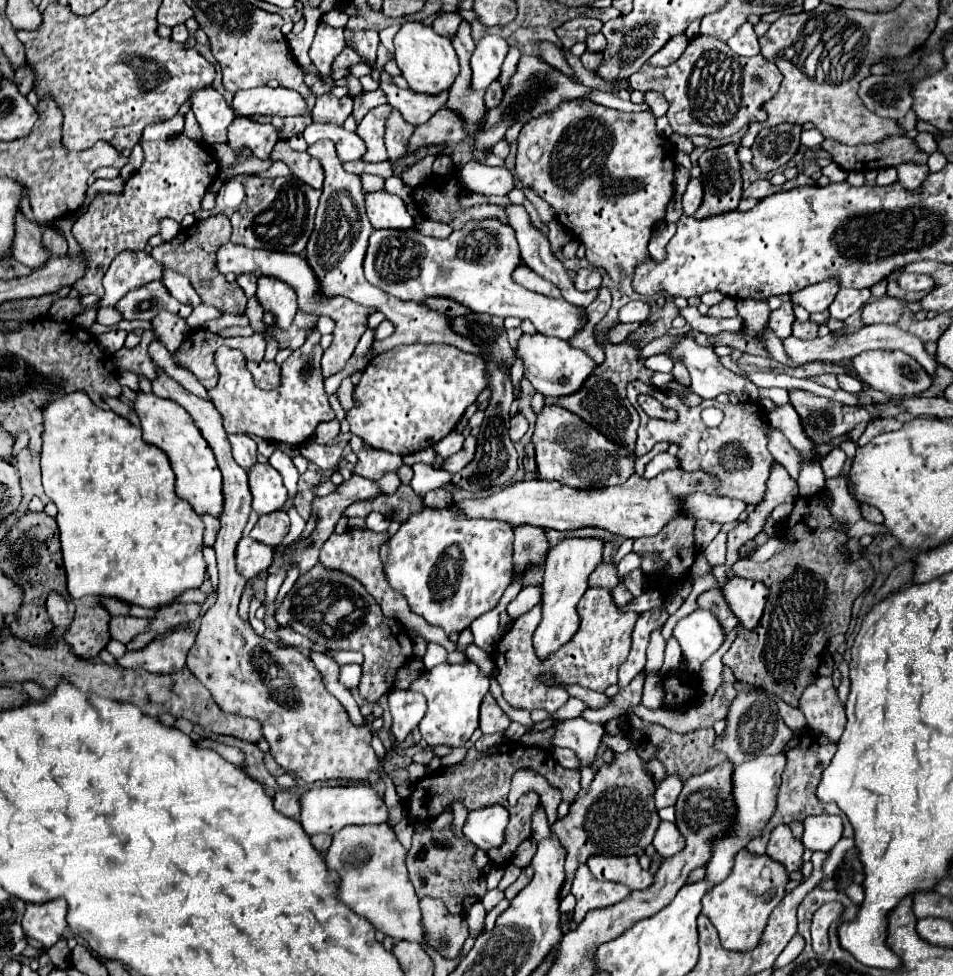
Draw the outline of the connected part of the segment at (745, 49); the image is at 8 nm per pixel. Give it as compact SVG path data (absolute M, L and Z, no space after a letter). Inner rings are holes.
M749 22L737 28L737 32L727 40L729 48L739 56L757 56L759 54L759 40Z

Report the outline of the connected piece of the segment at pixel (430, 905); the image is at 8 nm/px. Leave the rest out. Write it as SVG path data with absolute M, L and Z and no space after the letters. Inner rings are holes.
M421 898L421 912L423 912L423 922L425 928L429 930L429 938L445 938L449 942L449 950L445 950L445 958L457 958L461 952L463 942L467 940L469 932L467 932L467 920L457 916L457 914L449 914L449 910L445 908L445 904L437 898Z

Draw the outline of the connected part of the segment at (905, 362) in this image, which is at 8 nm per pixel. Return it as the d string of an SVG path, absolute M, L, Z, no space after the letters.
M867 350L855 356L861 382L885 394L919 394L931 386L931 376L899 350Z

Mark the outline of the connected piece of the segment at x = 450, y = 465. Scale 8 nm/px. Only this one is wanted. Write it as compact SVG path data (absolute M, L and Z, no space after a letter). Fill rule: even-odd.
M467 436L463 450L457 452L457 454L453 454L453 456L449 456L449 458L445 458L445 462L443 462L441 468L443 468L443 470L449 470L451 474L455 474L455 472L463 470L465 464L471 462L473 454L475 454L475 438L473 438L473 436Z

